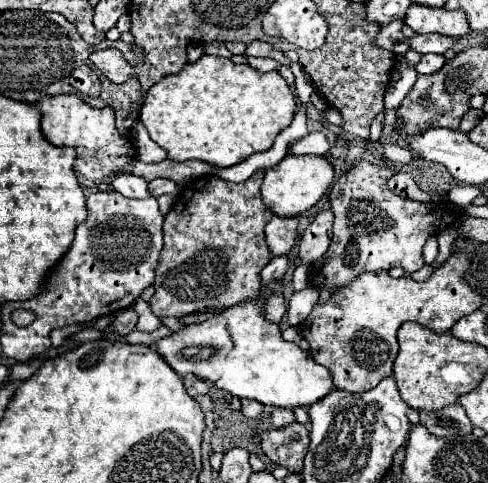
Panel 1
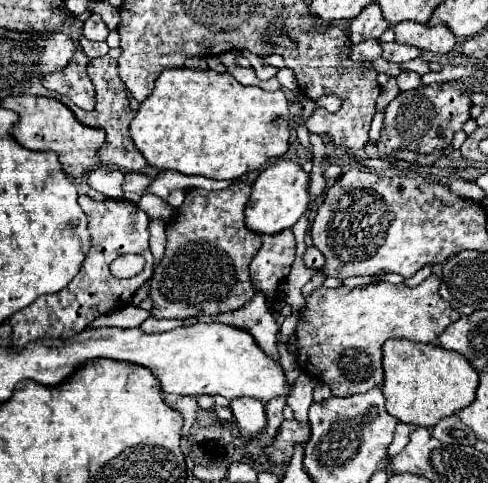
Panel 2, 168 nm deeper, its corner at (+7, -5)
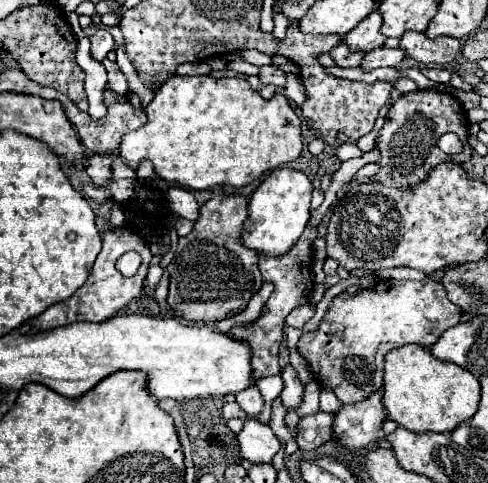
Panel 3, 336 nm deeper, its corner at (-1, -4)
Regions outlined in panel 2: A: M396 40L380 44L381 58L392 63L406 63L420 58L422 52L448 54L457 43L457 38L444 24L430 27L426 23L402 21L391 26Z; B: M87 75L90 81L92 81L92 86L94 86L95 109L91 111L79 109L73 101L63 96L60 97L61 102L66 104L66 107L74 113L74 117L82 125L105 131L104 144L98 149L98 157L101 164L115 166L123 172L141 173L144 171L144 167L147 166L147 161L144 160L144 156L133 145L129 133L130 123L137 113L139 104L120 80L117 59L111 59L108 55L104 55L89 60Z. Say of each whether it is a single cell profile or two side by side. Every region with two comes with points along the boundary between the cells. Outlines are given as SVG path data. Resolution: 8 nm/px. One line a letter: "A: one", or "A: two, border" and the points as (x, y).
A: two, border (395, 41), (412, 44), (422, 51)
B: one

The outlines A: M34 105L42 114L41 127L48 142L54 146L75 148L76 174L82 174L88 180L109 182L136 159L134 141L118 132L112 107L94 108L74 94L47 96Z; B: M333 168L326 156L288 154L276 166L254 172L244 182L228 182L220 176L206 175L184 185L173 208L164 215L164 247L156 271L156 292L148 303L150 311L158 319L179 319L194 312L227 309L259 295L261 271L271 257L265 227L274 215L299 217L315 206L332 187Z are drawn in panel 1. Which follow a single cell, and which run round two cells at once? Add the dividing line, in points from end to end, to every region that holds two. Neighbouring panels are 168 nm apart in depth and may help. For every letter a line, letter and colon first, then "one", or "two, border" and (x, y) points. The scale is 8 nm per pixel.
A: one
B: two, border (265, 171), (259, 191), (262, 203), (273, 215)

